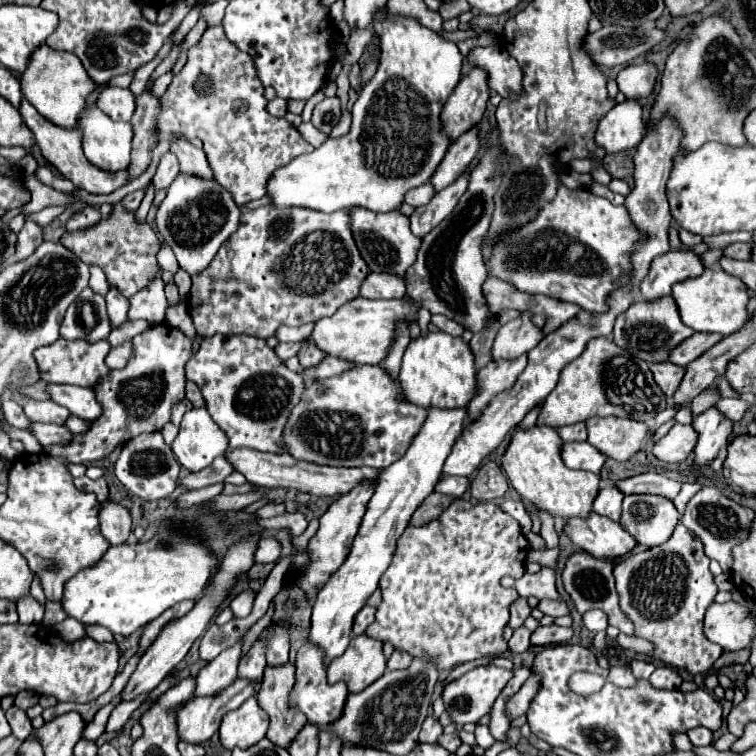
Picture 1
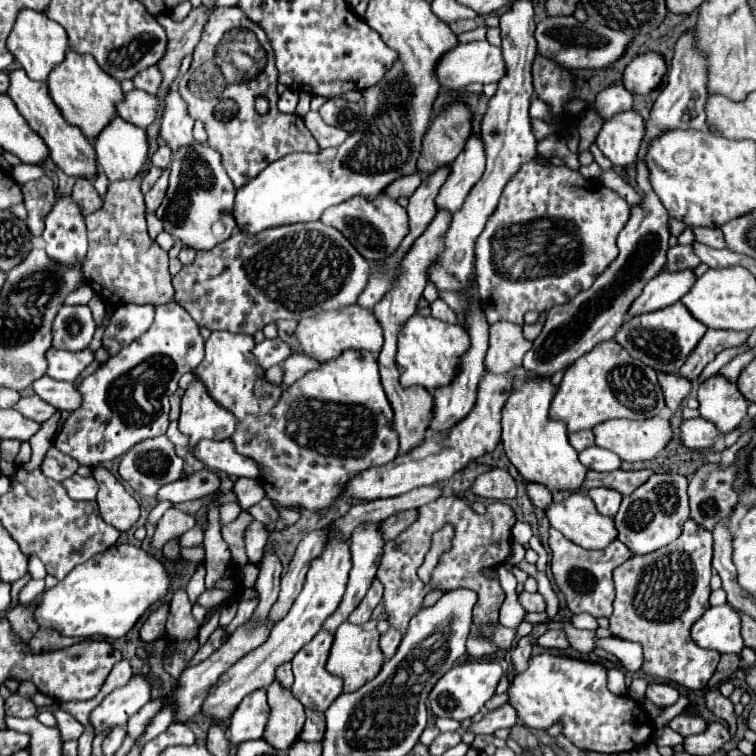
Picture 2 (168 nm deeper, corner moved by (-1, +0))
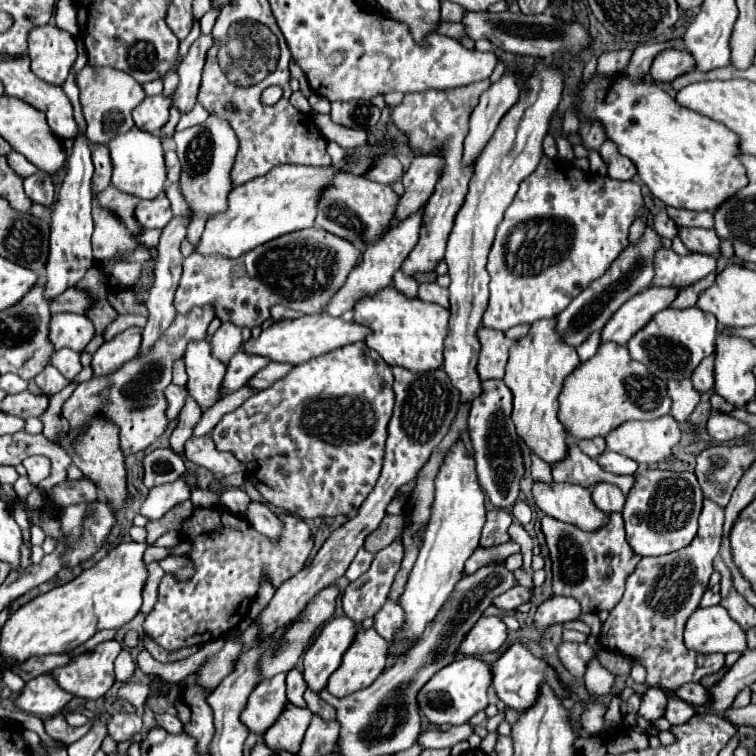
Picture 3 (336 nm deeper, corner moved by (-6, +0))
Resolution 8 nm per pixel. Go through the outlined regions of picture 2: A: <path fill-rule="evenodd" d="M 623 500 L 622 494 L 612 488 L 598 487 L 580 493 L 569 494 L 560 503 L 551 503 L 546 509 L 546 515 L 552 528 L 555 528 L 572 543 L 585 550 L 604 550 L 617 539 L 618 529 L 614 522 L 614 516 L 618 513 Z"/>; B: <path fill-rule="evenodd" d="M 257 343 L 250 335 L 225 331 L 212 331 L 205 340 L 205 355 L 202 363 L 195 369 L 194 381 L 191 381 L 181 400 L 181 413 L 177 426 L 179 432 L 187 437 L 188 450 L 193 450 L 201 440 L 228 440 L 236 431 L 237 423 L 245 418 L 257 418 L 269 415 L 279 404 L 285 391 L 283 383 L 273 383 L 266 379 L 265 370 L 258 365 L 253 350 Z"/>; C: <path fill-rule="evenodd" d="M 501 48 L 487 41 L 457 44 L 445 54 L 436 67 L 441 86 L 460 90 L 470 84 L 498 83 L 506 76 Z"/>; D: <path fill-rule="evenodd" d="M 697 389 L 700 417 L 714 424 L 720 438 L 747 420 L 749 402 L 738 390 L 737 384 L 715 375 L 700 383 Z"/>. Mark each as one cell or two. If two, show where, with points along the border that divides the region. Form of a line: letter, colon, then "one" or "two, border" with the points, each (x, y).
A: two, border (586, 492), (595, 507), (602, 514), (608, 515), (612, 519)
B: two, border (195, 379), (205, 388), (209, 397), (218, 406), (228, 411), (237, 422)
C: one
D: one

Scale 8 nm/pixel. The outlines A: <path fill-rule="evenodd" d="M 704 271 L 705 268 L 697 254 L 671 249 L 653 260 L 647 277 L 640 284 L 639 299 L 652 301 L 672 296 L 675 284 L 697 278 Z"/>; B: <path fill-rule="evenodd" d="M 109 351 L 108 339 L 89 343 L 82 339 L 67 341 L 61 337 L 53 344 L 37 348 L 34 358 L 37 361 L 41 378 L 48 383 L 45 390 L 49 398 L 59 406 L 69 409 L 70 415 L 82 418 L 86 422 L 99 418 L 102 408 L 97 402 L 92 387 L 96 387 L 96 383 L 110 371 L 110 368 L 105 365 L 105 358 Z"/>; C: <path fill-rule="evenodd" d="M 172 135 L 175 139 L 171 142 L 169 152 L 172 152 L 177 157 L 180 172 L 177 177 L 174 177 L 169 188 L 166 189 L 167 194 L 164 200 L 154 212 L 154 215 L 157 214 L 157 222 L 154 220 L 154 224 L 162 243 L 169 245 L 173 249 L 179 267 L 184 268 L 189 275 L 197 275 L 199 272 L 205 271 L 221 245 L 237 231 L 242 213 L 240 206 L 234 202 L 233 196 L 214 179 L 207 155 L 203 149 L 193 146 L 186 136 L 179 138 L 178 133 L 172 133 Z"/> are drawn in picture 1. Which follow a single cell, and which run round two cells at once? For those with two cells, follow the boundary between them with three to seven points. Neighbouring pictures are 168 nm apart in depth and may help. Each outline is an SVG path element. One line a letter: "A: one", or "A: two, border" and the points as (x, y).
A: one
B: two, border (48, 383), (71, 383), (91, 389)
C: two, border (180, 172), (197, 175), (213, 179)

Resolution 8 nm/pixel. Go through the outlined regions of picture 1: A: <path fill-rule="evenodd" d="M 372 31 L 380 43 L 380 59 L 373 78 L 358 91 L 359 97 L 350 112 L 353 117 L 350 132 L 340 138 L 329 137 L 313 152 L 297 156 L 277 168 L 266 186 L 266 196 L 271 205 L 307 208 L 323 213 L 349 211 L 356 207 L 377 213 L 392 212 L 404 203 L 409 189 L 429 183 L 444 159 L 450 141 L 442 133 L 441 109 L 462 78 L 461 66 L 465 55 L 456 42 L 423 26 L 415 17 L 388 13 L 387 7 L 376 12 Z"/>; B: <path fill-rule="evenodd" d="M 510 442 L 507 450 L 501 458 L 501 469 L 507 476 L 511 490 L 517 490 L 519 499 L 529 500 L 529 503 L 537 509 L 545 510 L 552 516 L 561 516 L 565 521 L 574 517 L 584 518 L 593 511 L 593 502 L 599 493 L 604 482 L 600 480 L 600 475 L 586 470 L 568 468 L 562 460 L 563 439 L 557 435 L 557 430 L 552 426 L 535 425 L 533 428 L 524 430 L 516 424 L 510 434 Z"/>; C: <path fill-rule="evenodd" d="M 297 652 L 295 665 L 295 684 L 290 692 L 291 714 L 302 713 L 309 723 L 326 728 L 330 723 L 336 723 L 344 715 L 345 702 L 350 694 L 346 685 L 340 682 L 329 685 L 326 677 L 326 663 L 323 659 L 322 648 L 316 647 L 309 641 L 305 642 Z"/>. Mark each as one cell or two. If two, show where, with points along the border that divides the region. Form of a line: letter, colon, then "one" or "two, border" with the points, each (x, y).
A: one
B: one
C: one

